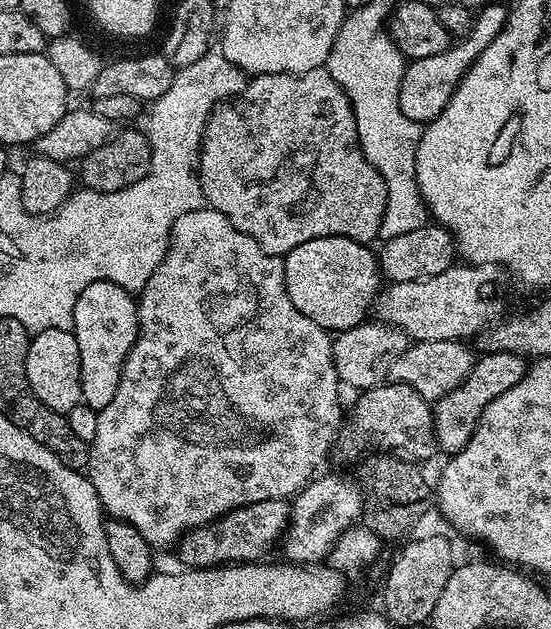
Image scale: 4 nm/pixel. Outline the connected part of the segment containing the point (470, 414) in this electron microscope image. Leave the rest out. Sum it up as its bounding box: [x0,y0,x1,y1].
[433,352,528,456]

